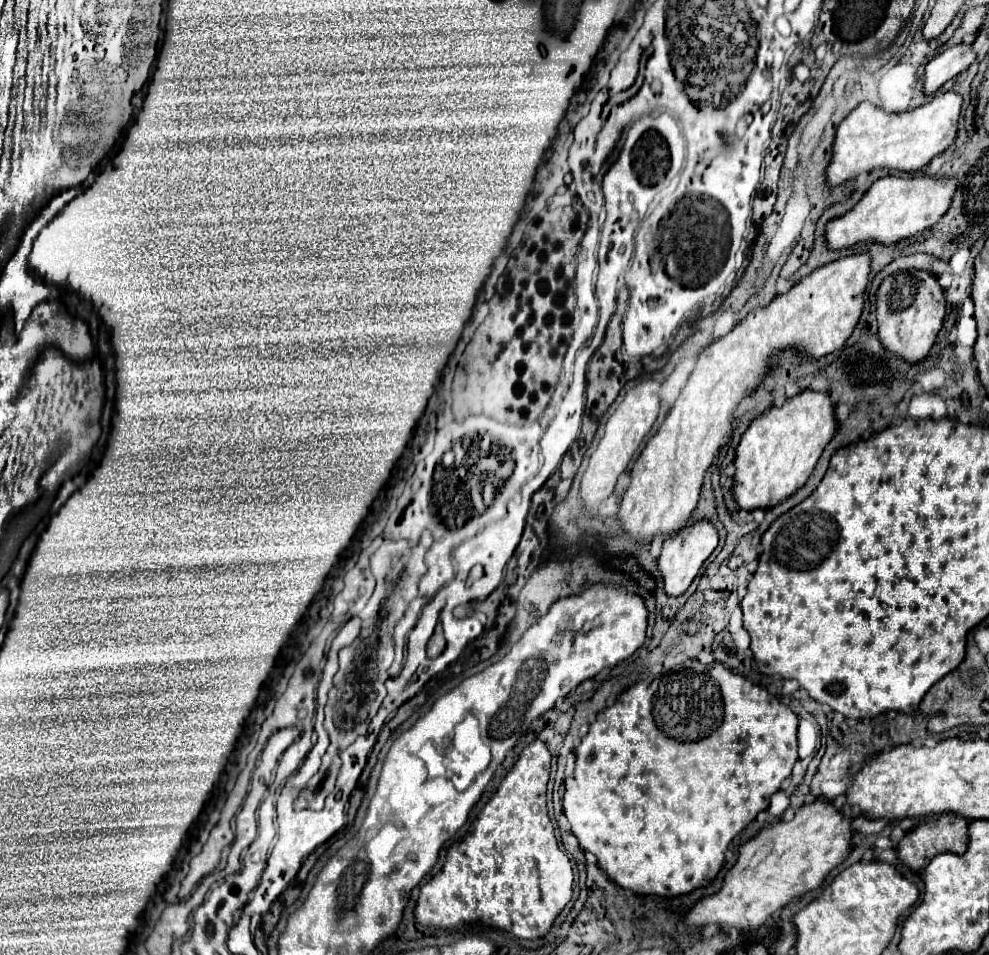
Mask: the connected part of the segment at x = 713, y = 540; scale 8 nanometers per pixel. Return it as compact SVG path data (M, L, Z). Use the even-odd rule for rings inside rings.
M700 519L694 525L684 527L682 533L674 535L672 539L668 537L664 541L662 553L658 557L658 565L660 565L660 573L662 573L662 579L664 579L666 593L672 595L672 597L682 595L690 587L694 577L698 575L702 563L712 555L716 545L718 545L718 531L716 531L716 527L708 519Z

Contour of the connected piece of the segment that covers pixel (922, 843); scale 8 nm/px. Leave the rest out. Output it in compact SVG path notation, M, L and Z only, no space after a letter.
M952 813L930 817L900 839L898 857L912 871L920 871L926 867L926 845L928 863L944 851L962 855L968 849L968 825L970 819Z

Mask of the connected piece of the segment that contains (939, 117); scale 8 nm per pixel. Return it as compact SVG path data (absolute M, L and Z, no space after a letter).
M948 91L906 113L886 113L874 103L860 103L838 127L832 163L826 171L828 185L840 185L876 167L890 167L896 171L920 171L936 155L946 151L954 143L962 101L964 99L960 93Z

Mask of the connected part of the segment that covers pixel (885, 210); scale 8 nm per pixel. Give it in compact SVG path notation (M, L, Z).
M916 173L912 177L888 175L878 179L862 201L840 219L832 219L826 225L826 239L830 249L852 247L862 241L880 241L884 245L896 243L924 229L930 229L950 209L950 201L956 193L958 181L954 177L930 177Z

